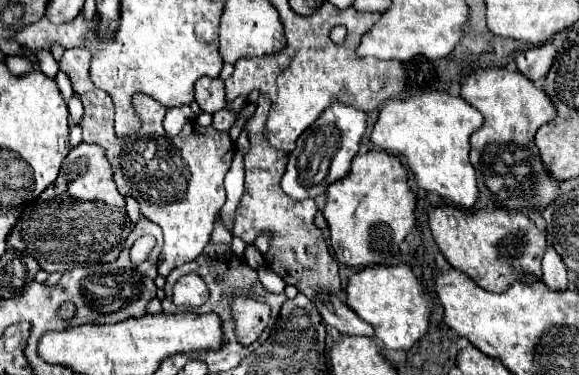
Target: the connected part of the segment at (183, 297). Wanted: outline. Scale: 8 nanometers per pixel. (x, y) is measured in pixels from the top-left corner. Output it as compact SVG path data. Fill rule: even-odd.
M190 272L186 276L182 276L176 284L174 284L174 294L172 294L172 302L176 306L202 306L208 300L208 288L206 282L202 280L202 276L198 276L196 272Z

